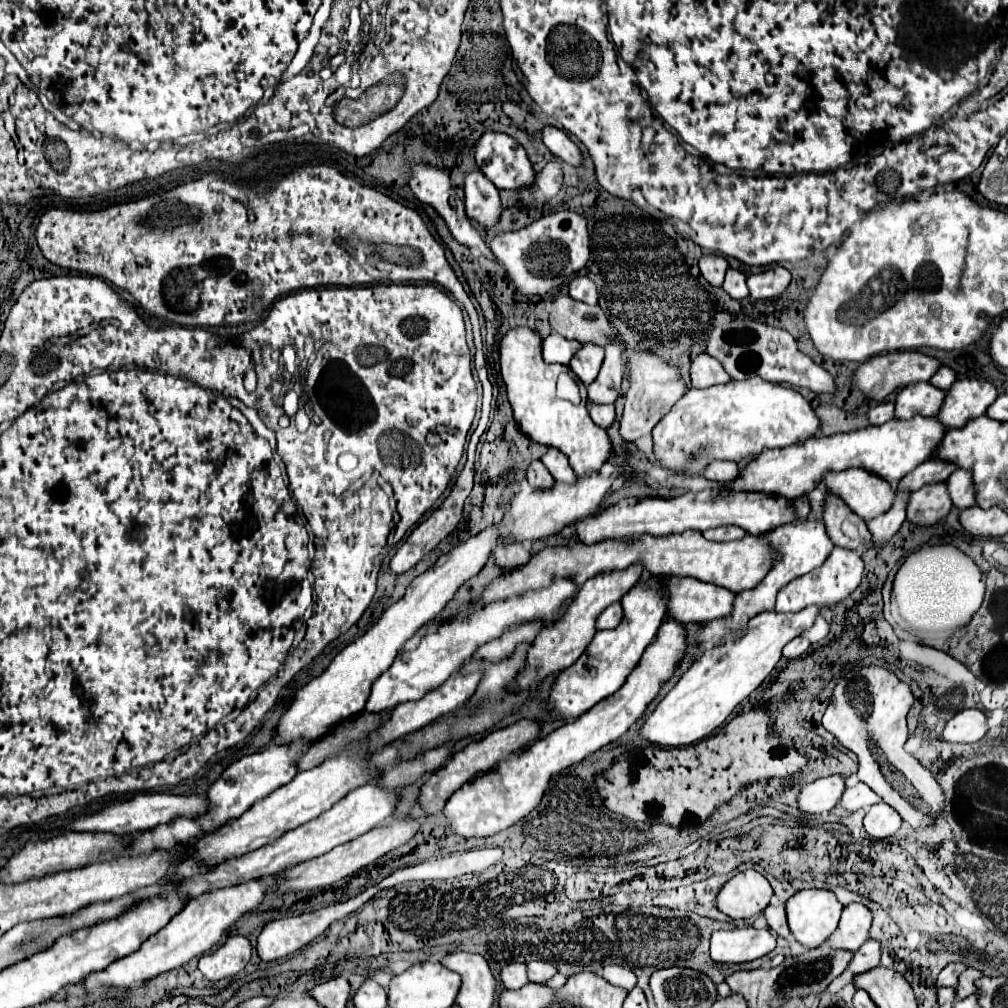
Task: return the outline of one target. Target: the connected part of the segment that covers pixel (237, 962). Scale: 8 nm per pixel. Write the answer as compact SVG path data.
M228 936L228 940L214 950L212 954L204 954L200 958L198 970L208 978L208 980L222 980L222 978L232 978L238 972L244 970L252 954L250 940L246 936Z

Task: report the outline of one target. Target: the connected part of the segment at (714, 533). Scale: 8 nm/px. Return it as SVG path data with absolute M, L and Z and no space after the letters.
M718 526L712 530L702 532L702 536L706 540L714 540L714 542L728 542L728 540L740 540L746 536L746 532L738 526Z

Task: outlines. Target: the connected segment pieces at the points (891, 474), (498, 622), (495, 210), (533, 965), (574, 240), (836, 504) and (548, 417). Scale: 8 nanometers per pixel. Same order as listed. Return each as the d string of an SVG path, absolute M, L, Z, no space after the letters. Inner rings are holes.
M914 416L910 420L890 420L882 426L866 426L854 432L842 432L834 436L812 436L804 444L792 444L786 448L776 448L756 456L734 484L720 484L732 490L756 490L778 494L784 498L796 498L808 494L810 488L818 488L822 484L822 476L830 470L840 472L848 468L862 468L868 472L876 472L888 482L902 480L908 472L912 472L918 464L926 462L946 428L936 418Z
M554 578L548 586L540 590L528 590L518 596L510 596L506 600L498 600L486 604L484 608L468 614L462 620L452 620L442 624L434 634L426 634L418 648L398 654L394 664L388 672L384 672L372 686L372 694L366 702L368 712L382 712L386 708L394 708L400 702L420 700L426 692L444 684L464 662L472 658L472 654L486 642L500 638L508 628L522 624L522 622L552 622L554 616L560 612L562 604L566 604L572 596L576 596L578 586L570 578Z
M472 172L466 176L464 194L466 216L486 230L494 228L502 214L498 188L482 172Z
M538 960L538 962L528 962L526 966L528 966L528 980L530 980L530 982L536 982L536 984L548 982L548 980L558 972L552 964L542 962L542 960Z
M576 212L546 214L522 230L496 236L490 250L520 294L540 296L566 286L586 266L590 256L586 218Z
M830 490L826 492L826 506L822 518L828 536L836 546L858 550L858 552L866 550L866 540L870 540L866 522L858 514L854 514L846 506L846 502L842 502L842 498L838 498Z
M512 328L508 330L502 340L500 340L500 374L506 384L506 394L508 402L514 412L514 420L530 440L560 450L572 470L578 476L590 476L592 472L598 472L604 462L614 454L612 442L606 434L606 430L598 428L592 418L588 416L586 410L586 396L582 396L582 402L574 406L568 400L560 400L556 396L556 378L562 372L568 372L571 376L576 376L568 366L572 356L582 348L582 344L568 340L560 334L550 334L548 338L540 338L536 330L530 328ZM544 350L544 358L542 358ZM546 362L560 362L560 364L546 364Z

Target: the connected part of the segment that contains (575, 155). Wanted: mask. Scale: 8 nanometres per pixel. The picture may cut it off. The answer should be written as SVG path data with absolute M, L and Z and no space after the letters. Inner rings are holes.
M548 126L548 128L542 130L542 140L544 140L544 144L548 146L548 150L550 150L556 158L560 158L560 160L564 160L564 162L568 162L568 164L572 164L572 166L580 166L580 164L582 164L582 152L580 152L580 148L566 136L566 132Z

